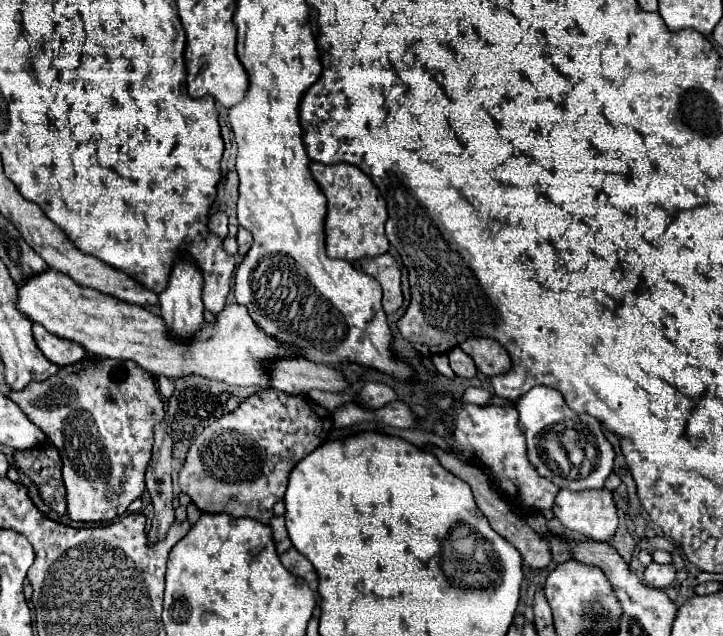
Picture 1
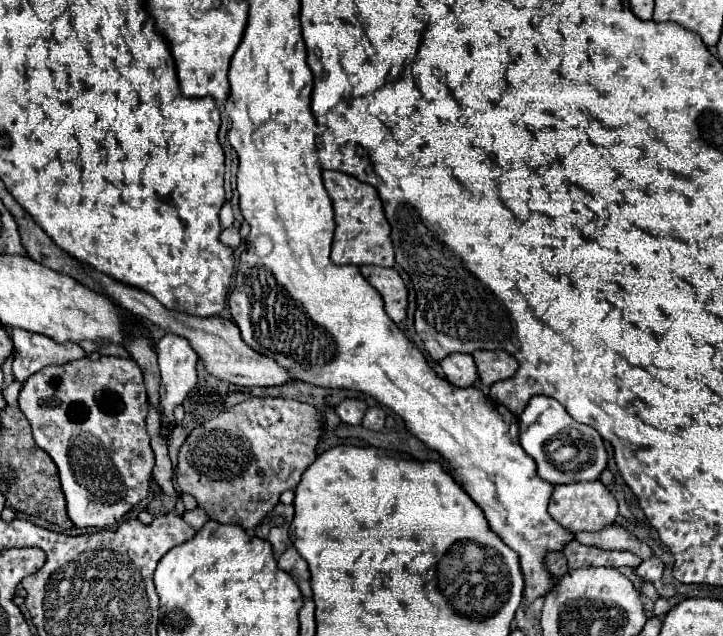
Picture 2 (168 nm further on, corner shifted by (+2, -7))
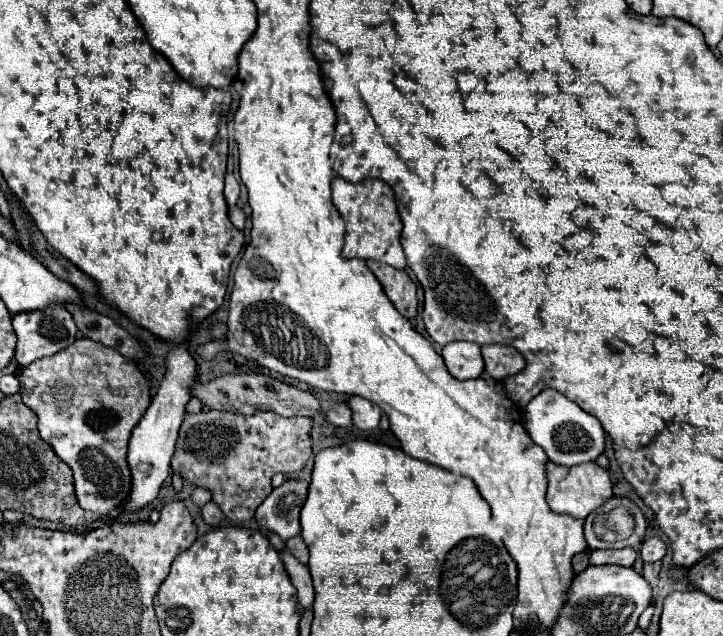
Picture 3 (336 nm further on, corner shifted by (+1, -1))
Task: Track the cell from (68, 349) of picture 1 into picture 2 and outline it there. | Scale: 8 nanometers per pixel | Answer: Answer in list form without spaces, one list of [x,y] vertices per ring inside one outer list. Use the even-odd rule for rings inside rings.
[[[14,328],[10,336],[14,340],[12,368],[14,368],[14,378],[18,382],[24,382],[44,366],[72,362],[84,356],[84,350],[74,342],[58,344],[52,338],[46,338],[44,334],[30,334],[18,328]]]

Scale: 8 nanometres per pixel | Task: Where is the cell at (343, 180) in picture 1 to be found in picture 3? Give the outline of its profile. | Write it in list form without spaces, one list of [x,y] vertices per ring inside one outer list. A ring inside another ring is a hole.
[[[341,176],[331,180],[333,186],[333,204],[345,218],[345,244],[341,250],[343,258],[361,258],[361,260],[377,260],[389,264],[393,268],[405,268],[405,254],[399,244],[401,236],[401,218],[395,204],[395,194],[381,180],[363,180],[363,182],[347,182]]]

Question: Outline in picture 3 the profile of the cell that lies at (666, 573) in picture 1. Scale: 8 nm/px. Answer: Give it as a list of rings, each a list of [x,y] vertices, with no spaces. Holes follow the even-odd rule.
[[[649,538],[643,542],[643,548],[641,548],[643,562],[653,564],[653,562],[659,562],[663,556],[665,556],[665,544],[659,538]]]

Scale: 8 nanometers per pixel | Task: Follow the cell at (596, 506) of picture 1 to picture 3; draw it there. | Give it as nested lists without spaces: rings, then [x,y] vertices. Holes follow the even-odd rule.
[[[595,462],[579,464],[573,468],[563,468],[563,466],[547,466],[547,504],[555,514],[569,514],[573,518],[587,518],[593,510],[603,506],[611,496],[613,496],[613,486],[609,472],[597,466]]]

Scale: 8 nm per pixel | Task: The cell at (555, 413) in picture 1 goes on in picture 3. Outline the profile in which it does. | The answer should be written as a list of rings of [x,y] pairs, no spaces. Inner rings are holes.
[[[543,390],[525,408],[525,430],[539,444],[553,464],[575,466],[583,462],[595,462],[605,448],[605,432],[591,414],[583,412],[575,402],[567,400],[561,392]]]

